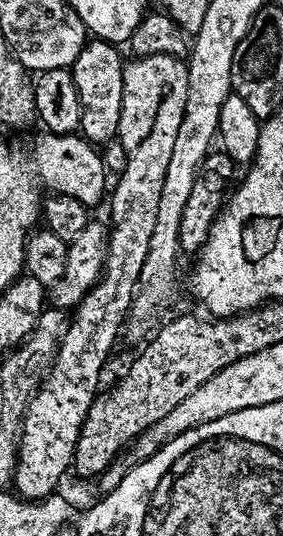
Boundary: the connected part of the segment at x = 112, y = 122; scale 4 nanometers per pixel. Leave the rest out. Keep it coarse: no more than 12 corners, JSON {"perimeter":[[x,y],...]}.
{"perimeter":[[86,40],[71,66],[90,143],[117,136],[123,107],[118,46]]}

